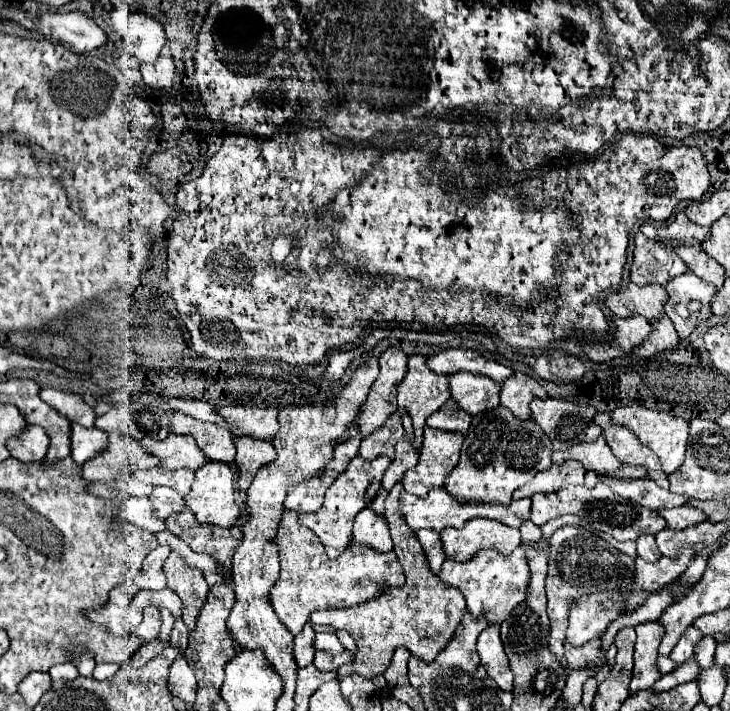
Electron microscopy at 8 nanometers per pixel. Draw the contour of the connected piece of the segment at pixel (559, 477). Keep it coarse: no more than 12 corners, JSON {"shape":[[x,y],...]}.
{"shape":[[579,461],[553,463],[513,499],[533,497],[565,485],[583,485],[585,467]]}

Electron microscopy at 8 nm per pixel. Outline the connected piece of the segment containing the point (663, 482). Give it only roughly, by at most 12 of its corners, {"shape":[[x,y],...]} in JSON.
{"shape":[[597,413],[607,445],[623,463],[645,465],[663,489],[669,479],[661,461],[637,441],[633,431],[613,425],[609,413]]}

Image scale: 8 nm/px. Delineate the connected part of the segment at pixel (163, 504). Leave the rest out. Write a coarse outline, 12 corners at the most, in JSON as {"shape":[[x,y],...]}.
{"shape":[[155,487],[155,515],[167,519],[185,509],[181,493]]}

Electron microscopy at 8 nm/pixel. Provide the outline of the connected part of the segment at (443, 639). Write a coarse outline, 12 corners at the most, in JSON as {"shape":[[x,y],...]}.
{"shape":[[385,499],[401,587],[373,601],[311,613],[357,643],[339,679],[383,674],[393,649],[433,661],[465,615],[465,599],[429,569]]}

